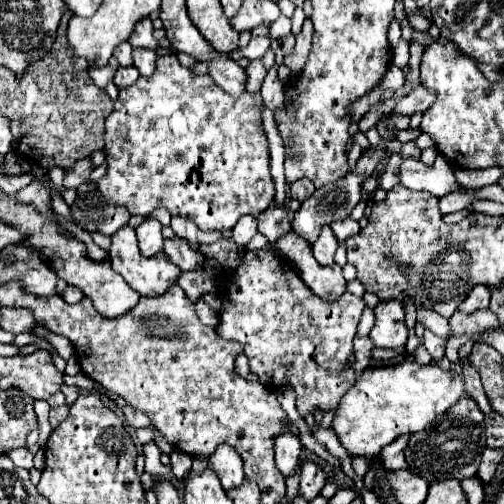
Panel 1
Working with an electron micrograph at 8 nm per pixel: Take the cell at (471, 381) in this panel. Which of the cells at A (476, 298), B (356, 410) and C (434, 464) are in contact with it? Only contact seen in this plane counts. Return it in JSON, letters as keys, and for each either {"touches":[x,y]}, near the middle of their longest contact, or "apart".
{"A":"apart","B":{"touches":[463,382]},"C":{"touches":[475,402]}}

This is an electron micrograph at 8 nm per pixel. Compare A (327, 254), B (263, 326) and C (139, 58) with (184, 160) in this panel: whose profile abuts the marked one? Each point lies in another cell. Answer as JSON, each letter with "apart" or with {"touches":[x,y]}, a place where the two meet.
{"A":"apart","B":{"touches":[264,210]},"C":{"touches":[153,71]}}

